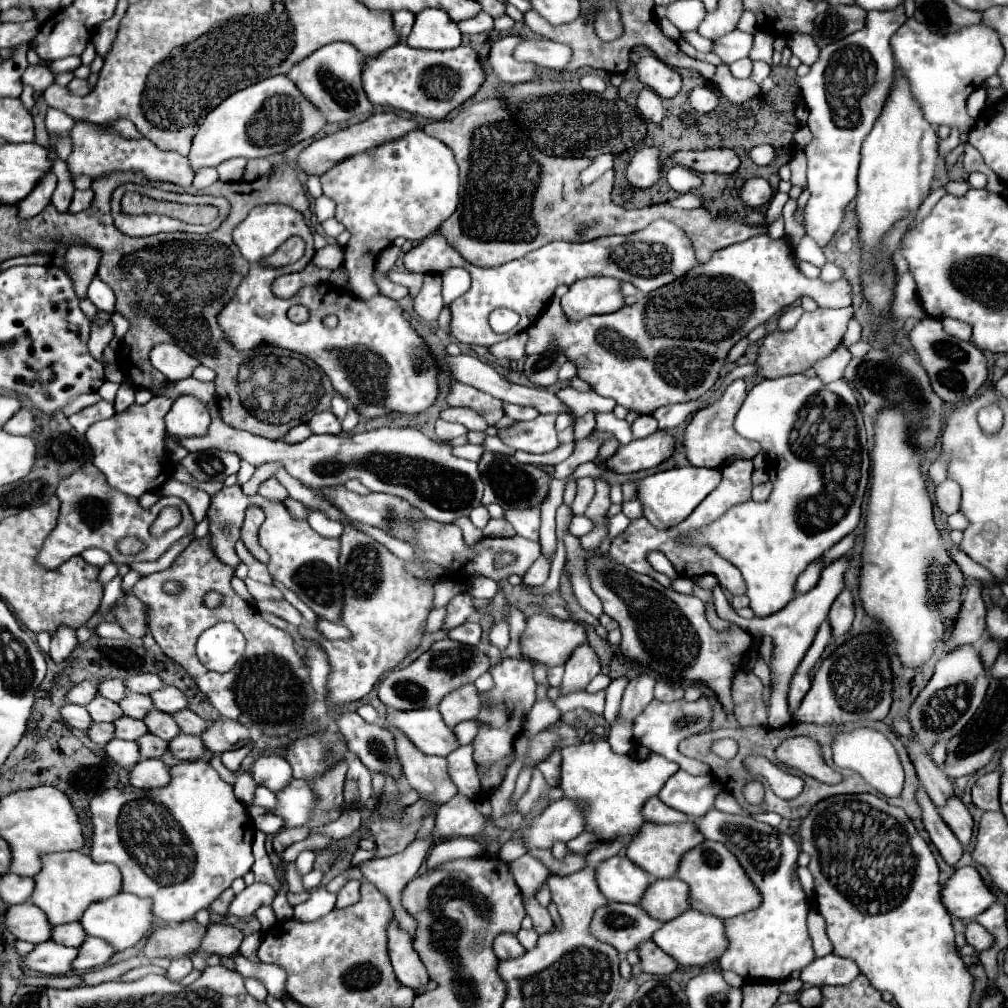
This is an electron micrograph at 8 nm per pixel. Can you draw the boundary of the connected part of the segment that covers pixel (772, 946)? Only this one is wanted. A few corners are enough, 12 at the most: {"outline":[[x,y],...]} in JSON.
{"outline":[[752,816],[694,824],[732,850],[764,898],[724,922],[720,958],[784,982],[816,956],[794,838]]}

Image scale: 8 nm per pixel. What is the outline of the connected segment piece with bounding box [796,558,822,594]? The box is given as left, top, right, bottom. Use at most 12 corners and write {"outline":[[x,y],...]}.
{"outline":[[822,558],[812,562],[796,580],[796,592],[812,590],[822,572]]}

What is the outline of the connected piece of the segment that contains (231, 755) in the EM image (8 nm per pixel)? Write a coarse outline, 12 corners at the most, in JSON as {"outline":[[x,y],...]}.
{"outline":[[252,744],[224,752],[222,764],[232,772],[240,770]]}

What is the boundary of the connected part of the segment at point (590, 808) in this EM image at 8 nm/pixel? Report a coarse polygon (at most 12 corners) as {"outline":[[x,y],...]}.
{"outline":[[562,748],[560,788],[600,842],[636,836],[642,806],[680,766]]}

